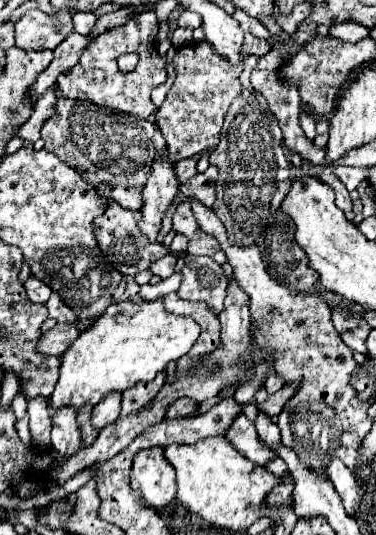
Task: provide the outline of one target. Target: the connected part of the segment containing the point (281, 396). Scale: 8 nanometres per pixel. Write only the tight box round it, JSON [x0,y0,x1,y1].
[259,384,295,416]

